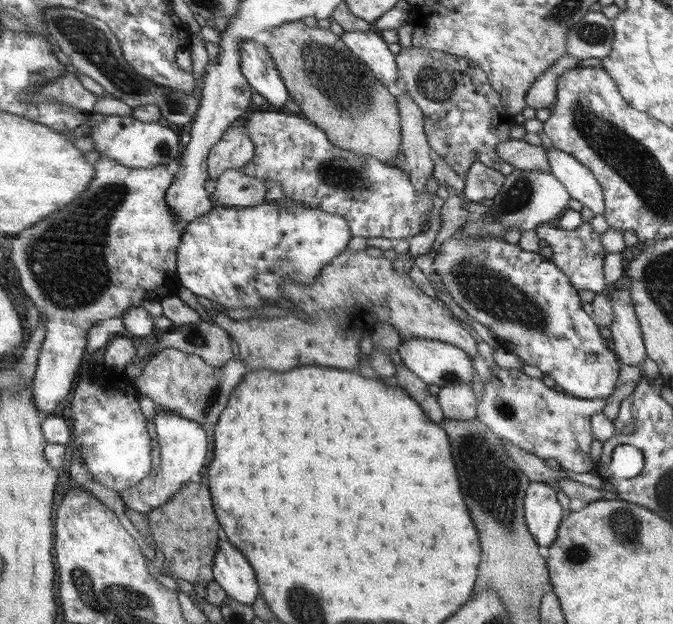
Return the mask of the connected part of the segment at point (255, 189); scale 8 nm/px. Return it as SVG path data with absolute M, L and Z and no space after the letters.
M243 167L226 169L215 183L216 189L209 195L213 207L250 208L268 202L266 181L246 174Z

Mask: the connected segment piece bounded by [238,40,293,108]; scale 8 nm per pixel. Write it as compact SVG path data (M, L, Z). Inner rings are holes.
M248 40L240 45L238 53L241 55L242 72L258 94L278 108L293 103L289 89L266 46Z

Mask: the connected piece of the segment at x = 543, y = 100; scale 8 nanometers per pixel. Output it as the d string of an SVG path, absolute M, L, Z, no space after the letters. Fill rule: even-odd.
M570 56L562 57L549 70L541 75L534 82L534 85L526 94L526 106L535 108L551 108L556 100L556 82L559 77L568 70L574 69L580 65L581 61L575 60Z

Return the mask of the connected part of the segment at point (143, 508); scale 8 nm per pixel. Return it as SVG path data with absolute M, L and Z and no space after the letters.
M155 406L156 412L153 422L156 425L156 436L160 446L161 463L158 470L152 471L148 478L141 480L137 486L122 490L120 497L126 502L126 507L144 515L154 511L168 503L168 500L180 491L180 488L188 482L204 482L202 470L204 460L208 454L208 436L202 424L182 418L176 412L162 410Z

